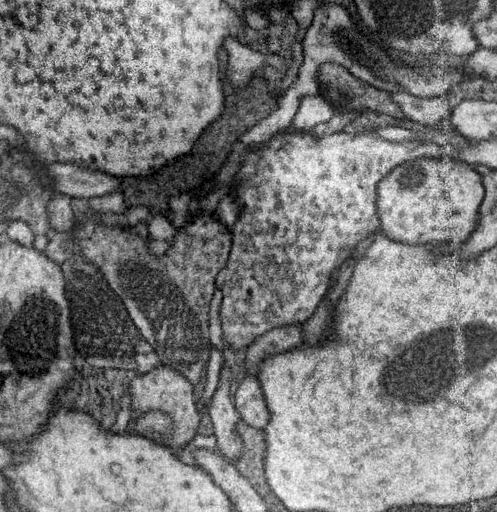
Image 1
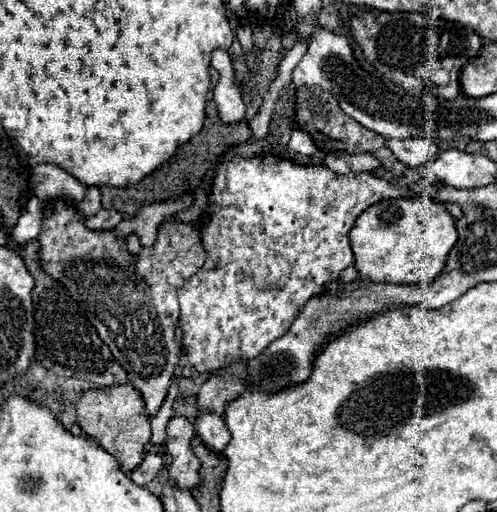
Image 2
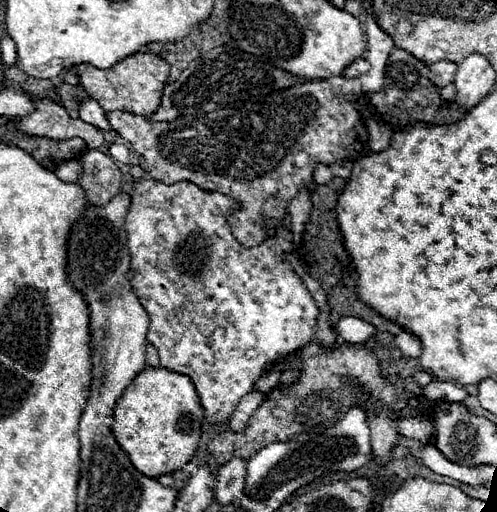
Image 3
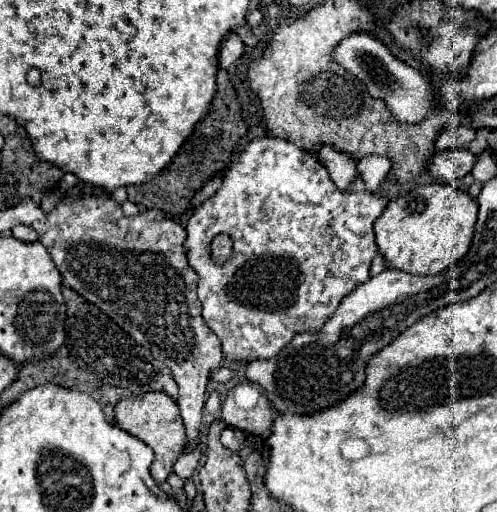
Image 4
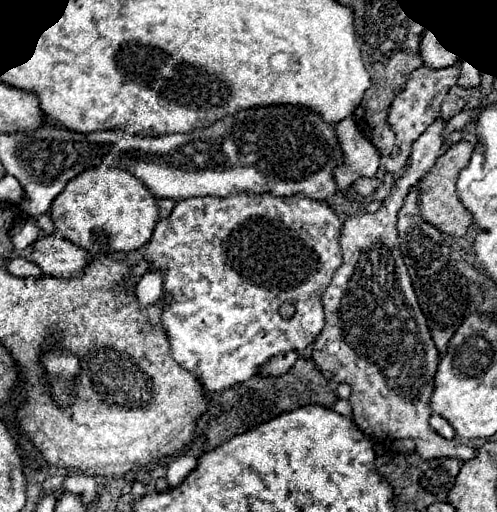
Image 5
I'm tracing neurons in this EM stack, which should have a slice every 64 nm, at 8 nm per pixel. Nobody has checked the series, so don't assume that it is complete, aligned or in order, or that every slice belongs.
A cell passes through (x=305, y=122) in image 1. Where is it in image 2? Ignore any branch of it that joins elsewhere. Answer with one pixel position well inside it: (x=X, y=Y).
(x=301, y=144)

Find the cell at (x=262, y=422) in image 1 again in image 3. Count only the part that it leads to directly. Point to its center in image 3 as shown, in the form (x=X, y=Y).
(x=69, y=171)

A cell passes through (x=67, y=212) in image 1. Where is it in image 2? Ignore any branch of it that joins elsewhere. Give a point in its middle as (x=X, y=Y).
(x=30, y=221)

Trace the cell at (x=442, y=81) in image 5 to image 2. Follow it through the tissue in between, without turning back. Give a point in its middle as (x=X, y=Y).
(x=185, y=470)

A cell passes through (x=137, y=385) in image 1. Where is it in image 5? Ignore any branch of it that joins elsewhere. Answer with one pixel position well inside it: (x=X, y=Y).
(x=440, y=205)

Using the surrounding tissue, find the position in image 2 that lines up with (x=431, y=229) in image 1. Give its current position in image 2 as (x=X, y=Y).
(x=403, y=270)

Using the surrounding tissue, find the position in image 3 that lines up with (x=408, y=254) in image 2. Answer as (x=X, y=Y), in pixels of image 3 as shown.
(x=140, y=420)

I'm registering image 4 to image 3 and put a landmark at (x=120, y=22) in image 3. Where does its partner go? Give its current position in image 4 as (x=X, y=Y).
(x=102, y=463)

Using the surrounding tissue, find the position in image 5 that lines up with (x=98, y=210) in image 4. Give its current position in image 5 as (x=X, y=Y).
(x=371, y=406)

